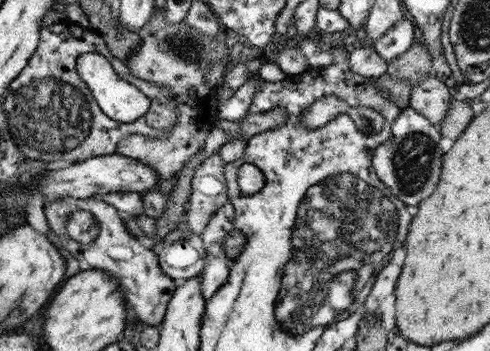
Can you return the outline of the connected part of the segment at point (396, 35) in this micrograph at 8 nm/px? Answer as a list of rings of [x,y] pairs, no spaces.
[[[404,18],[397,21],[384,35],[377,38],[372,46],[377,54],[388,64],[404,53],[414,42],[414,25]]]

